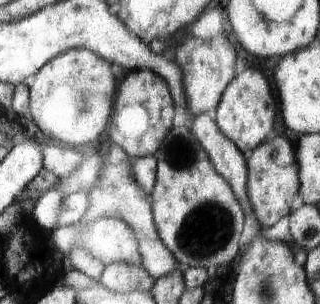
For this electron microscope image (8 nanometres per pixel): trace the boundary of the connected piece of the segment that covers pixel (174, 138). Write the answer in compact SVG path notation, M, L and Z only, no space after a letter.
M176 107L174 111L171 132L154 154L156 181L150 196L153 220L160 241L180 267L221 267L241 254L239 240L244 227L243 209L195 138L191 129L194 117L183 111L183 107Z

